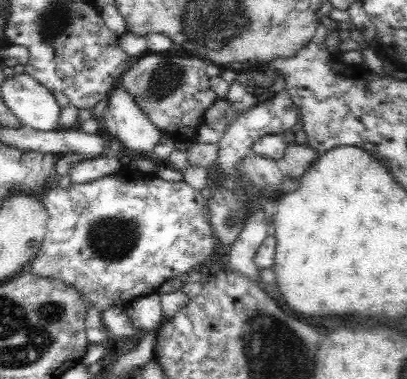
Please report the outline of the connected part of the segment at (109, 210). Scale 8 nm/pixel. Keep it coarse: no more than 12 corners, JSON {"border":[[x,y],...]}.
{"border":[[122,173],[44,194],[28,271],[103,313],[217,258],[185,181]]}

